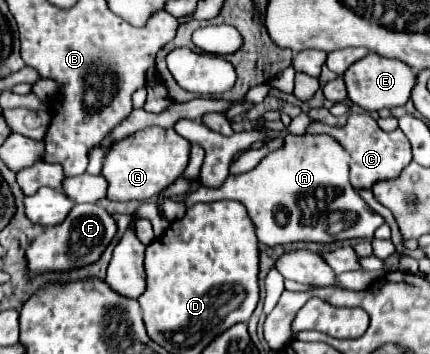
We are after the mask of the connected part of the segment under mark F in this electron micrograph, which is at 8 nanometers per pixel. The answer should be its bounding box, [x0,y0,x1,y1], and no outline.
[27,205,117,273]

